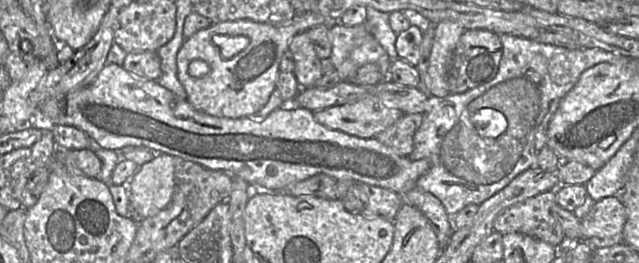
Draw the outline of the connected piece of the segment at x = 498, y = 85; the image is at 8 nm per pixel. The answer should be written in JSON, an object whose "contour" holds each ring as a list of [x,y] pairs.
{"contour":[[[501,34],[502,42],[502,57],[496,76],[489,82],[472,88],[463,93],[450,93],[445,97],[429,96],[427,99],[427,111],[423,114],[423,121],[413,137],[413,150],[407,156],[410,160],[427,159],[430,162],[429,170],[421,175],[417,181],[416,186],[426,192],[434,195],[443,205],[446,213],[453,217],[462,208],[469,204],[480,205],[482,202],[493,196],[499,190],[504,188],[517,175],[523,171],[536,167],[537,156],[540,150],[546,145],[547,130],[549,122],[558,109],[562,98],[575,86],[579,80],[580,75],[588,68],[600,62],[614,62],[623,57],[611,51],[604,51],[599,48],[576,48],[569,49],[561,46],[545,44],[536,41],[535,39],[528,39],[511,34]]]}

